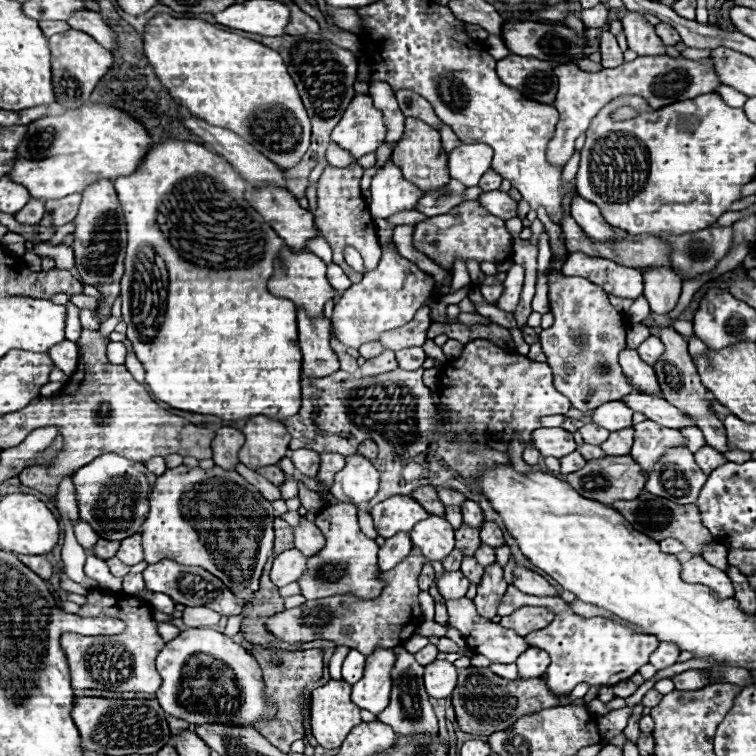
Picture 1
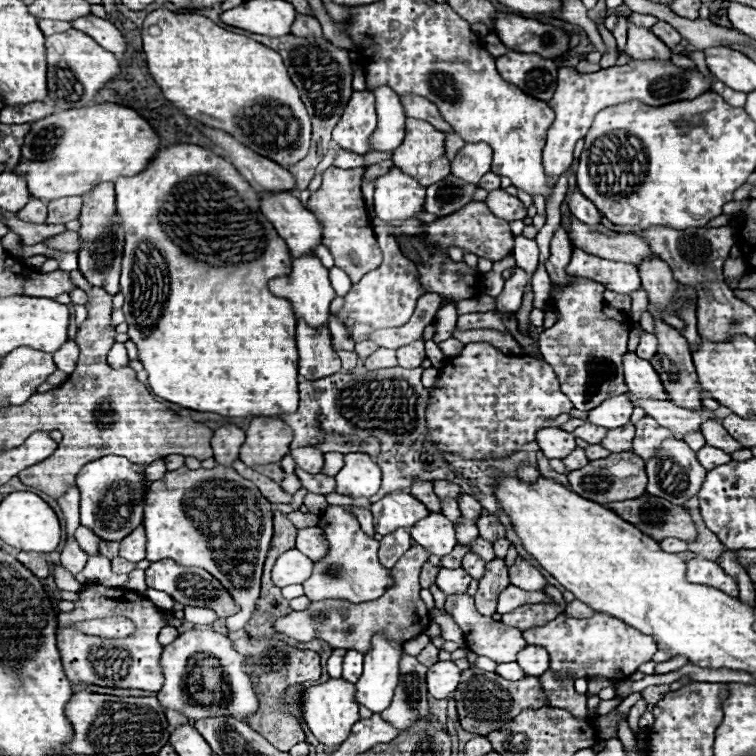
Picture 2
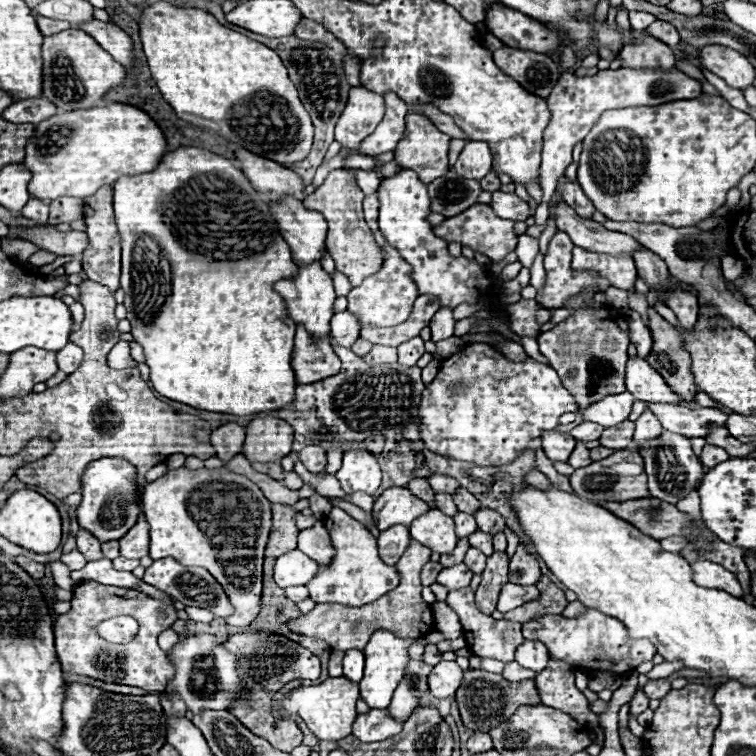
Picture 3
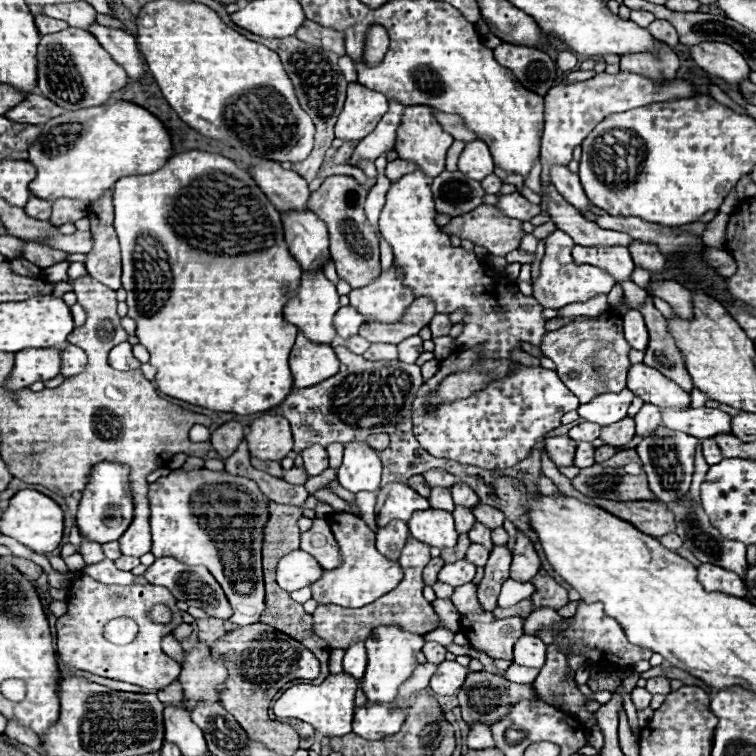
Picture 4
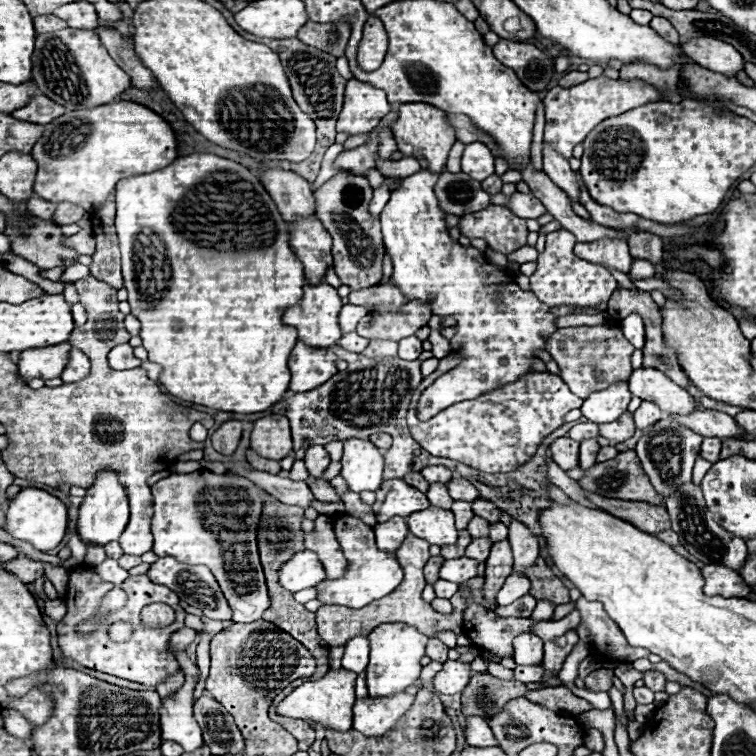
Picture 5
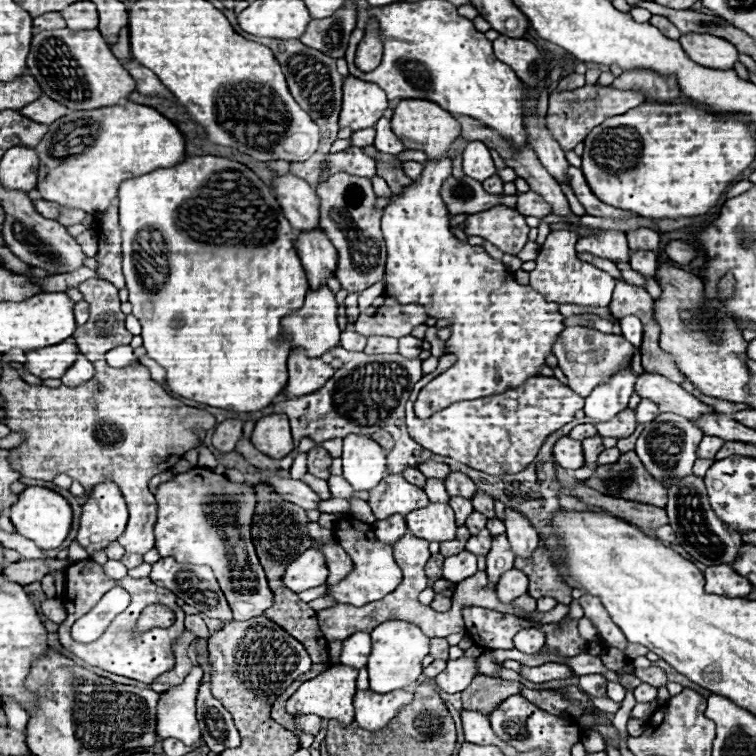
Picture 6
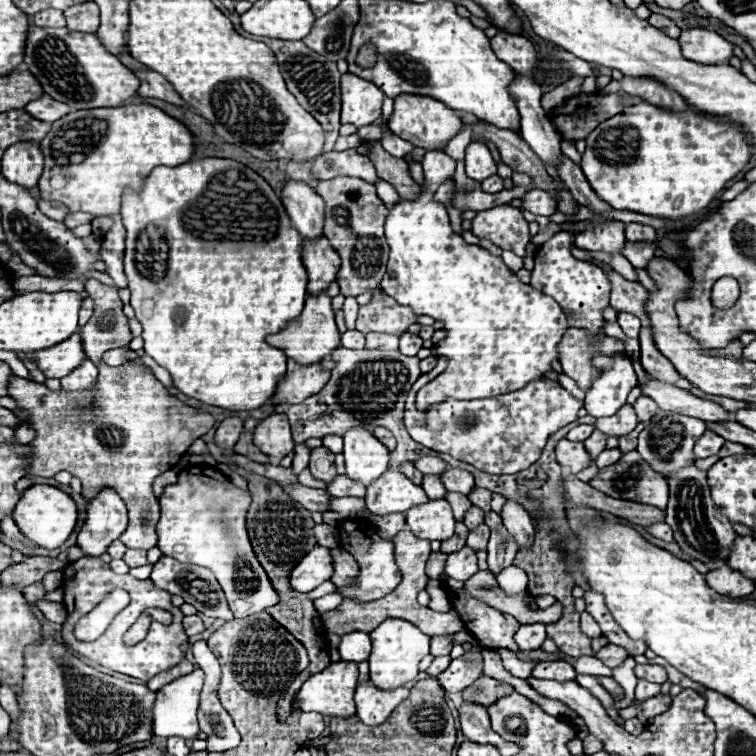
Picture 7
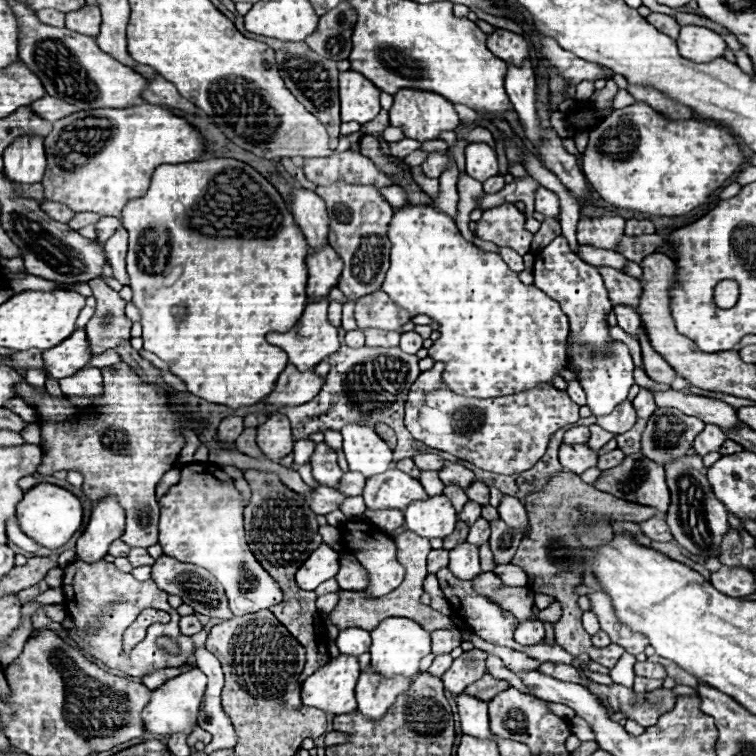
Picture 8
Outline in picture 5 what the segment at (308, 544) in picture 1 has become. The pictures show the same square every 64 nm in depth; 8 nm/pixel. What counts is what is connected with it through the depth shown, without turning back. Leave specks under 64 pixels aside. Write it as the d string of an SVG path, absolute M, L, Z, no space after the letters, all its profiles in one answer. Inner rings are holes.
M318 516L314 534L306 534L306 548L316 552L322 560L328 578L338 578L348 568L348 560L342 554L342 548L334 536L334 518L332 516Z

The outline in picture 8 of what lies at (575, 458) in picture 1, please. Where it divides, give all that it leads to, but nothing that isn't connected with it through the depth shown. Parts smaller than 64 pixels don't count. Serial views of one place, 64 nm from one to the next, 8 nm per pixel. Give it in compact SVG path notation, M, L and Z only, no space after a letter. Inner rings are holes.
M592 424L590 426L590 440L588 440L588 446L598 452L608 440L612 440L614 436L610 436L610 432L606 432L604 428L598 428L598 424Z

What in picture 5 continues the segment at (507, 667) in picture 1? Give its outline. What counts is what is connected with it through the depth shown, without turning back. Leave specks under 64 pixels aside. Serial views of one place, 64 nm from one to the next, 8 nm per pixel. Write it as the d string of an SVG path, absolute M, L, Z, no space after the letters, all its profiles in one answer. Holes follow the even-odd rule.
M516 666L514 668L514 674L516 674L516 680L528 684L528 682L540 682L546 674L544 668L540 666L534 666L534 668L522 668L522 666Z

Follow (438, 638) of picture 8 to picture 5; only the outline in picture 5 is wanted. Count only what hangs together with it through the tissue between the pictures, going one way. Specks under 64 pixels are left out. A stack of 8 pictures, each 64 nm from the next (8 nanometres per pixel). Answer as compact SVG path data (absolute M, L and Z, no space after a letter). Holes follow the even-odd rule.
M430 638L428 646L426 646L426 656L430 656L436 662L446 662L448 660L448 646L444 646L436 638Z

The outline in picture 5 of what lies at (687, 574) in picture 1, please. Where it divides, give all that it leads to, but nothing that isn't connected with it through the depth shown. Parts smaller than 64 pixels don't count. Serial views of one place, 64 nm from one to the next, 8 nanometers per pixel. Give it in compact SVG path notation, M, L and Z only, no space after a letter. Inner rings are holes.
M708 564L702 568L702 576L706 580L704 592L708 596L726 596L726 598L744 598L750 592L750 586L742 580L742 576L726 566Z

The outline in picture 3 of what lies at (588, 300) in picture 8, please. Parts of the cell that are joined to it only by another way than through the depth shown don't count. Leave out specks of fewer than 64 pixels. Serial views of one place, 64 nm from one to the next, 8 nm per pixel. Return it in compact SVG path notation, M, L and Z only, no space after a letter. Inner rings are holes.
M556 232L550 240L544 256L546 284L536 294L536 302L542 308L560 308L566 300L574 298L584 290L606 292L610 288L608 280L602 280L592 272L574 272L574 268L570 268L572 248L574 244L564 232ZM630 392L610 394L598 400L598 404L590 404L590 408L580 408L580 416L588 422L596 422L604 428L612 428L622 420L628 420L634 396Z

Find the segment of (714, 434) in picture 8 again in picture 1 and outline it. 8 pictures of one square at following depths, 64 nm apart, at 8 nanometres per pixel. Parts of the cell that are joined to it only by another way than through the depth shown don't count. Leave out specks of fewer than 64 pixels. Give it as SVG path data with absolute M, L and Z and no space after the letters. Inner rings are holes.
M702 446L702 448L694 454L694 458L696 458L698 466L700 466L706 474L710 474L714 468L718 468L718 466L722 466L722 464L728 462L728 460L724 458L724 454L720 454L718 450L714 450L714 448L710 448L710 446Z

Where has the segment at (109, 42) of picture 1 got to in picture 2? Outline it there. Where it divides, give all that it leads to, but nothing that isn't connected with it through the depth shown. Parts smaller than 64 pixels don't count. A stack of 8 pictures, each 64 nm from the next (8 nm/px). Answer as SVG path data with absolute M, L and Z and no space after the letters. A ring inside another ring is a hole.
M90 14L90 16L74 20L72 26L76 30L92 36L102 48L106 48L118 60L122 60L122 56L126 52L126 40L124 40L124 36L120 34L120 30L114 24L110 24L108 20L102 20L102 18L96 18L96 16Z

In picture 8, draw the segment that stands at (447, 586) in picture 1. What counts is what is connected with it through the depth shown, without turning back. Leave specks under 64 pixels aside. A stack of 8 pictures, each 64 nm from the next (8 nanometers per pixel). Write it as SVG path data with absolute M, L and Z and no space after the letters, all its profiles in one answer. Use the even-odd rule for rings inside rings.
M464 542L458 548L452 548L448 568L462 580L474 580L476 576L480 576L482 568L478 558L478 546Z

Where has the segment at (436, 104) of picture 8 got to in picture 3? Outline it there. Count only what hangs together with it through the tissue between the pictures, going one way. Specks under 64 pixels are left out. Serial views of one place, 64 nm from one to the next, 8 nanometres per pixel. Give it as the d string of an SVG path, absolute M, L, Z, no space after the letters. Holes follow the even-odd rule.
M408 112L406 130L394 150L394 160L400 166L418 172L418 178L424 184L430 184L448 172L450 140L450 136L438 132L438 128L434 128L434 124L430 124L424 116Z

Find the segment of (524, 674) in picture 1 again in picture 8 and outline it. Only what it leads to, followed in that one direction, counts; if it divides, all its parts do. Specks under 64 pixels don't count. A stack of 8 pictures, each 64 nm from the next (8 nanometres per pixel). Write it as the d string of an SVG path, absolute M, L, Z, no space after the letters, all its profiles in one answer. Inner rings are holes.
M524 620L514 632L514 640L520 644L538 644L544 640L544 626L540 620Z

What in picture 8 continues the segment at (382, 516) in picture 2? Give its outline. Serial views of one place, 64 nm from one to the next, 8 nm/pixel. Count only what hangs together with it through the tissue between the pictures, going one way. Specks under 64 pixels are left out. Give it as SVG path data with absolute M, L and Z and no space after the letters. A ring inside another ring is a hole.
M388 468L386 472L370 476L370 480L366 480L362 498L368 508L404 510L412 500L426 500L428 496L418 480L414 480L406 472Z

